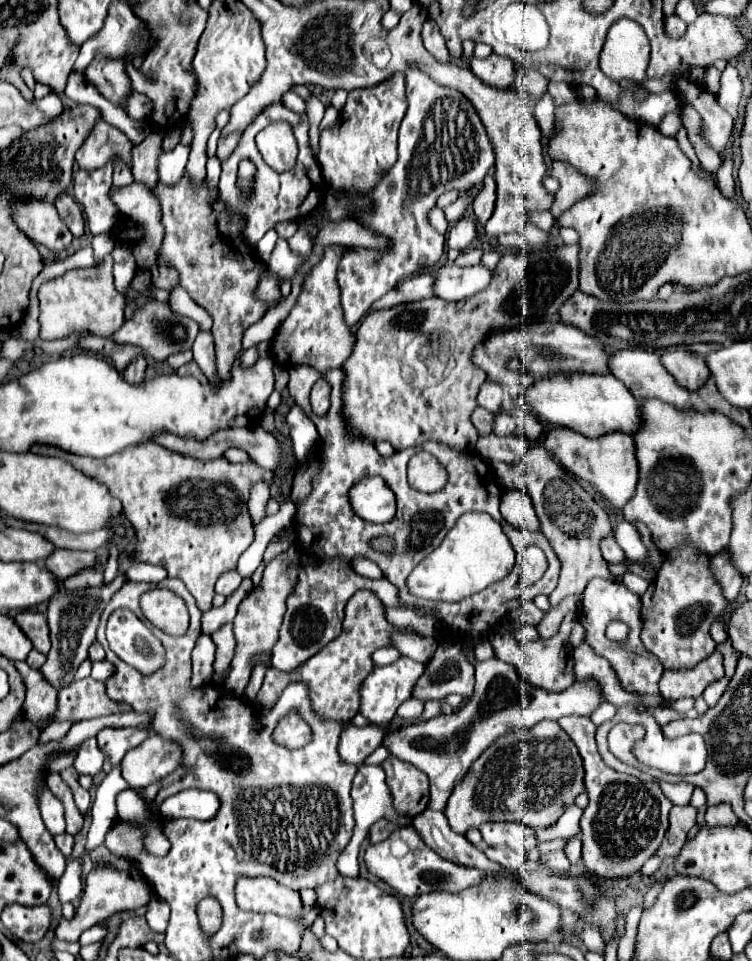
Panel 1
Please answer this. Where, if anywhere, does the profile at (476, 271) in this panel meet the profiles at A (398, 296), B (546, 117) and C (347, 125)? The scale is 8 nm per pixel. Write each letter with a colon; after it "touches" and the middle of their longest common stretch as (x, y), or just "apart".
A: touches (434, 282)
B: apart
C: apart

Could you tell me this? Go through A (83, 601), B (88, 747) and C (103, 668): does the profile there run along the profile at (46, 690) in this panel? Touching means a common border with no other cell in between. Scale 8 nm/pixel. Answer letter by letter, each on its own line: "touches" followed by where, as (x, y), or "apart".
A: touches (47, 679)
B: apart
C: apart

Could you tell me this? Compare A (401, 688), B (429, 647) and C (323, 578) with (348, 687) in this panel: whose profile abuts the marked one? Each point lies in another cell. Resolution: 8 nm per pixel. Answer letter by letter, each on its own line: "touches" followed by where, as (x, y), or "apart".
A: touches (360, 686)
B: touches (399, 632)
C: touches (339, 633)

